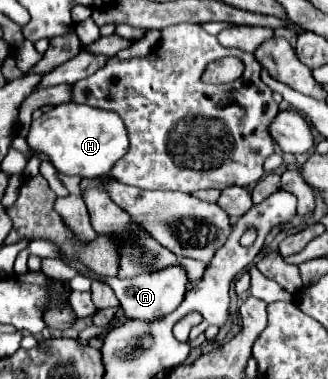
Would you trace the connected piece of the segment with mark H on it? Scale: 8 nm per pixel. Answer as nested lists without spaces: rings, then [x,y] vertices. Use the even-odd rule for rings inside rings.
[[[62,103],[52,111],[42,113],[40,119],[32,121],[28,145],[32,151],[44,151],[52,159],[54,167],[64,175],[102,177],[112,171],[114,163],[122,155],[126,155],[130,141],[118,113],[102,111],[82,103]]]

